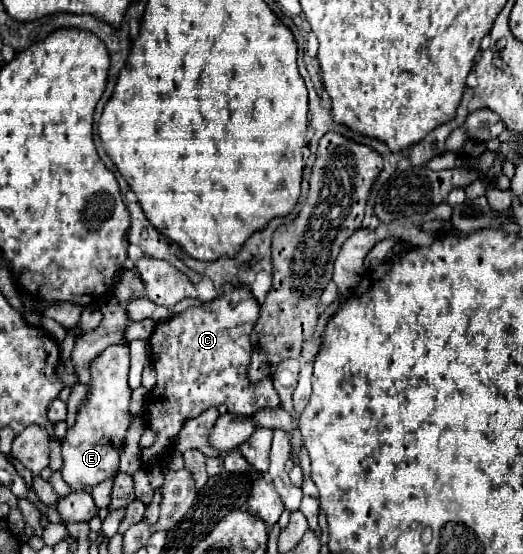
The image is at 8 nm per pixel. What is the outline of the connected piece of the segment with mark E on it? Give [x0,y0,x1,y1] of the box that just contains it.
[61,344,133,492]

